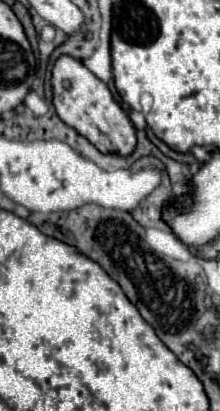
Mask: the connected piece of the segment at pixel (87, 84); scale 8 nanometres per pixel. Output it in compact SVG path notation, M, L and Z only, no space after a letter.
M60 56L52 68L52 104L62 122L86 136L100 152L114 152L128 156L136 146L136 128L128 114L116 104L108 86L98 80L80 60Z

